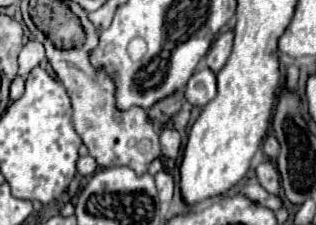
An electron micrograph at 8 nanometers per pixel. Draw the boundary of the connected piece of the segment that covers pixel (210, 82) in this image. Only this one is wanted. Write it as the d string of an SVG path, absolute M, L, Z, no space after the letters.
M202 66L198 68L186 84L186 100L192 106L206 106L216 96L216 74Z

